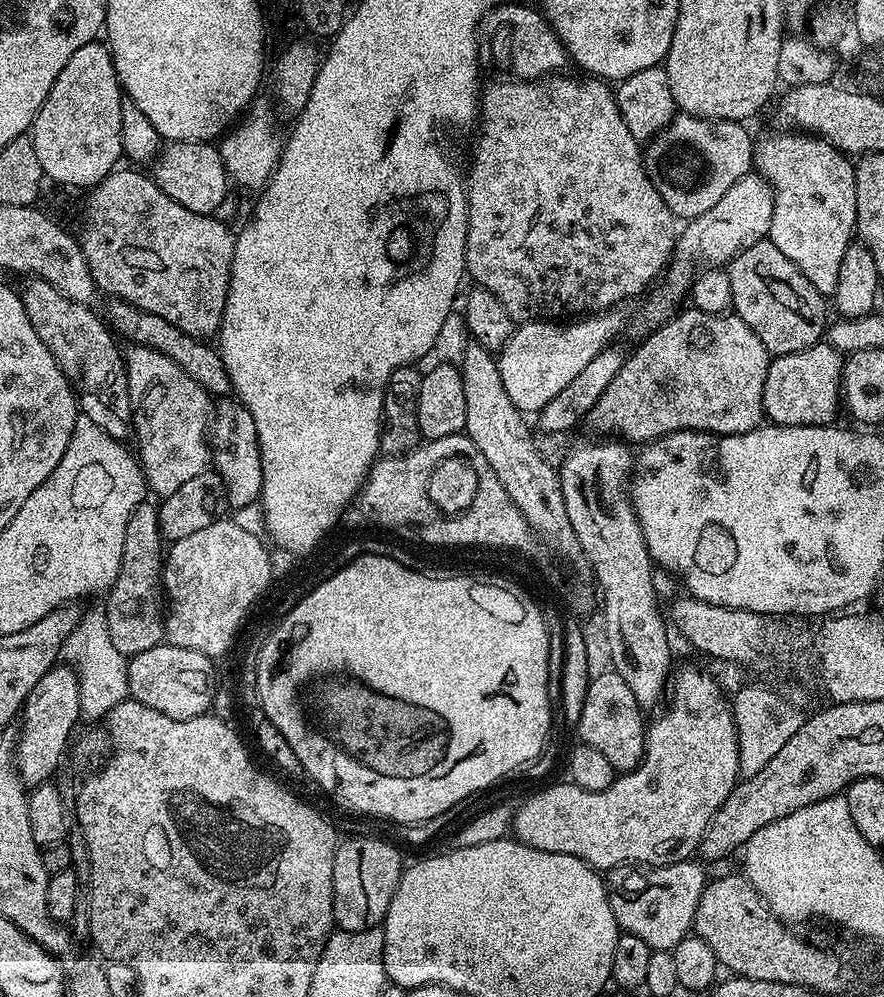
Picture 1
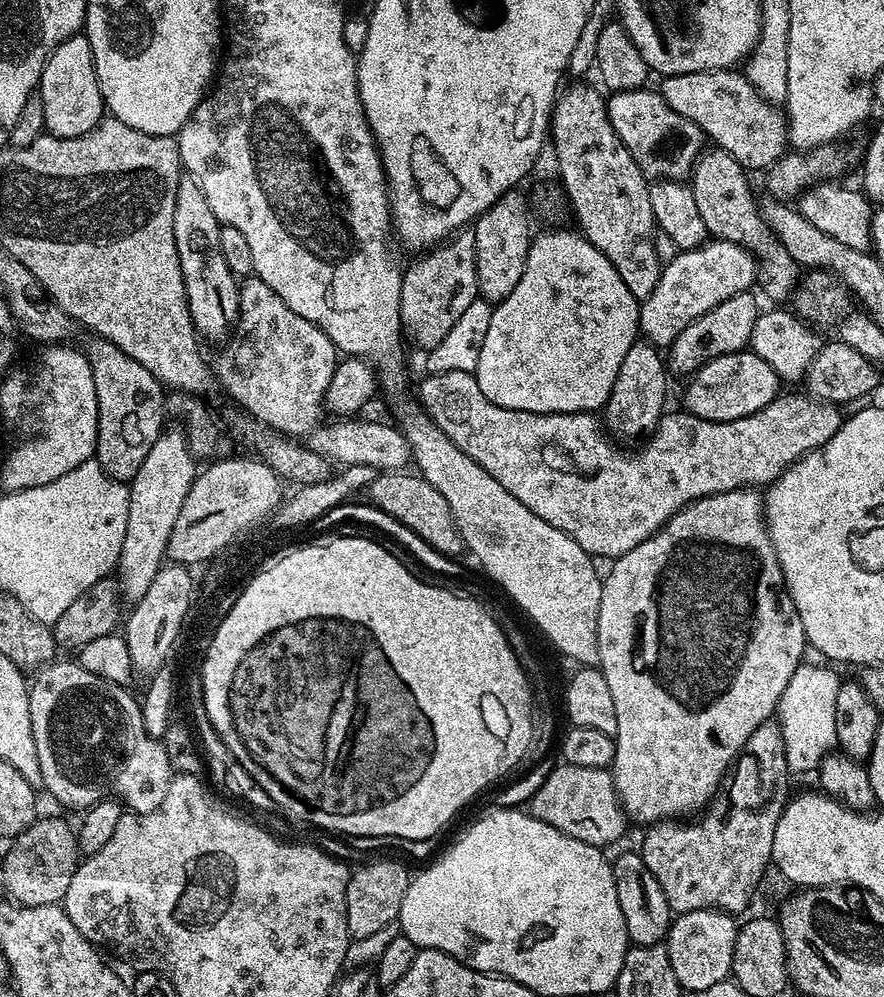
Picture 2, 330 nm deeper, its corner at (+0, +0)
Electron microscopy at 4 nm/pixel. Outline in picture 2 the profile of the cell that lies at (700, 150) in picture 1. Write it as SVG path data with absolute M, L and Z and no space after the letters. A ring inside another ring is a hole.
M645 86L638 90L611 93L606 100L608 121L649 181L683 181L691 177L701 152L705 151L704 131L694 126L690 118L682 118L682 114L670 110L659 91L652 89L651 92L650 89L651 87Z

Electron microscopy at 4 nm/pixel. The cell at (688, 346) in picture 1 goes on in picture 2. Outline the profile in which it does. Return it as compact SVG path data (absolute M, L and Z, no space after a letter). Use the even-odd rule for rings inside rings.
M751 291L734 294L734 298L726 298L726 302L722 302L722 306L714 306L714 310L702 314L702 318L698 318L694 322L690 322L690 326L686 326L686 330L682 330L682 334L678 334L678 338L674 338L666 356L667 367L673 373L681 372L684 378L688 378L706 362L710 362L722 354L745 351L752 339L754 322L761 314L761 309L756 308L756 300L752 295Z

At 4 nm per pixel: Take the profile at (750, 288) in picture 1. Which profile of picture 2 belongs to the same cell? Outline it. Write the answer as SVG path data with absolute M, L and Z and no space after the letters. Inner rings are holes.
M715 146L709 147L701 152L700 159L697 160L690 177L694 203L698 205L698 210L702 214L702 222L706 222L706 230L709 237L725 240L726 242L734 242L738 246L745 248L747 252L751 252L758 261L759 287L764 287L765 294L770 299L776 300L772 302L784 302L780 300L786 299L787 296L789 299L795 293L798 281L802 276L802 269L799 264L794 262L794 258L790 258L786 246L782 246L780 239L773 234L770 226L762 218L758 196L757 193L752 193L752 188L748 185L748 176L749 173L740 165L738 158L734 158L734 154L726 154L726 150Z

